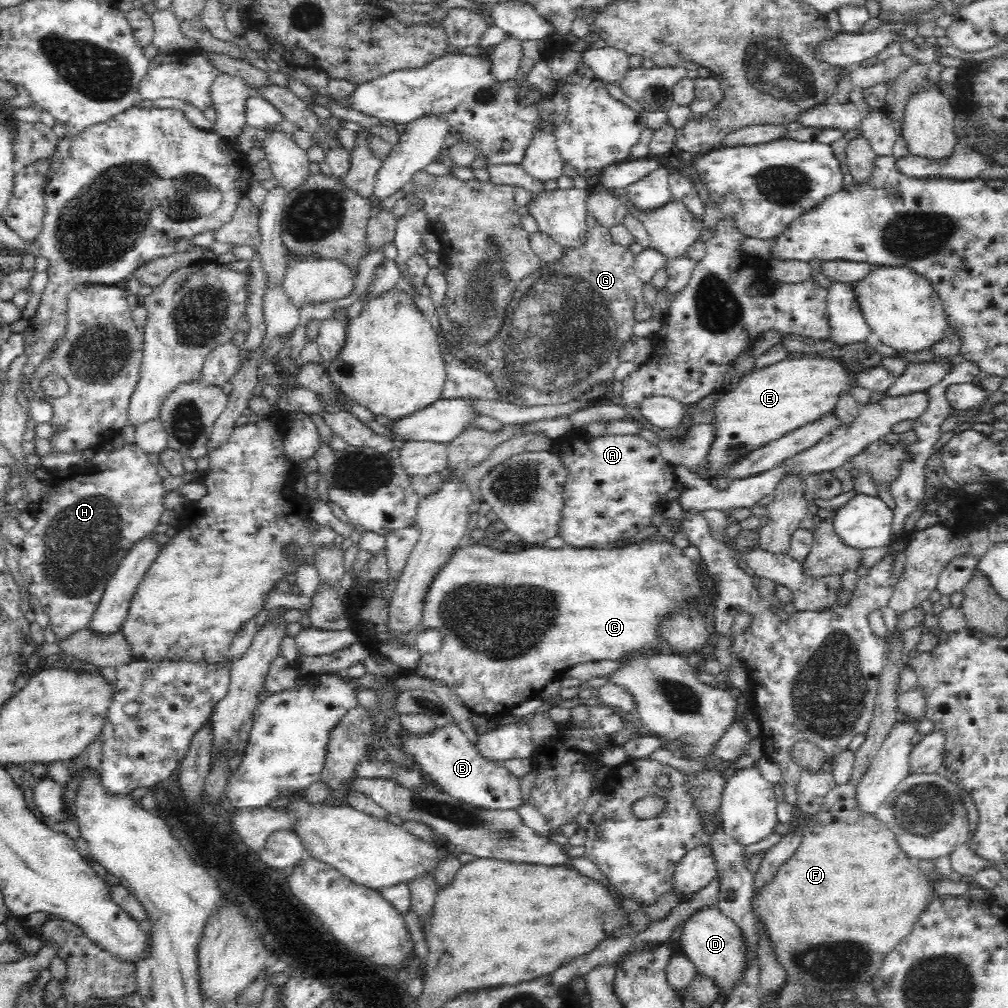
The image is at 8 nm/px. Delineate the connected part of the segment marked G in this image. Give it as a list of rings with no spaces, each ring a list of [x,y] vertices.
[[[588,215],[587,223],[587,237],[585,243],[577,249],[565,249],[563,257],[556,261],[553,265],[544,265],[526,278],[523,278],[518,284],[517,289],[513,292],[511,303],[509,306],[509,313],[502,323],[497,337],[490,341],[488,345],[478,347],[472,341],[468,341],[468,337],[461,340],[461,348],[477,363],[482,363],[489,372],[489,377],[494,381],[496,388],[503,392],[501,400],[512,404],[519,404],[520,406],[536,406],[536,405],[551,405],[564,404],[572,400],[577,400],[582,405],[587,406],[588,400],[599,397],[600,395],[609,395],[612,390],[612,381],[614,380],[614,371],[620,364],[619,352],[626,342],[630,341],[633,336],[632,328],[636,324],[634,318],[634,309],[637,304],[644,302],[642,297],[642,288],[644,283],[638,279],[638,275],[634,272],[633,266],[635,255],[628,249],[628,247],[619,245],[613,241],[608,228],[601,226],[593,216]]]

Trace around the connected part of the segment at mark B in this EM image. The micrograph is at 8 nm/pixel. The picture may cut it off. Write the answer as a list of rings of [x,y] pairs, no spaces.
[[[454,720],[442,728],[436,727],[434,733],[423,737],[414,737],[402,730],[399,740],[400,749],[411,756],[422,772],[452,798],[486,810],[512,810],[523,804],[518,777],[501,763],[484,759],[478,754],[474,744]]]

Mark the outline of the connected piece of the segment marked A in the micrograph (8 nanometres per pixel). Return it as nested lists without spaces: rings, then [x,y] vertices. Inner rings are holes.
[[[570,428],[560,438],[552,440],[548,453],[554,453],[560,465],[566,469],[566,482],[562,488],[564,508],[560,512],[558,535],[565,540],[566,546],[576,548],[601,548],[608,542],[632,538],[636,532],[650,526],[650,521],[663,512],[668,504],[660,503],[660,498],[666,496],[679,480],[673,465],[660,454],[656,445],[651,445],[645,438],[638,435],[590,435],[582,429]]]

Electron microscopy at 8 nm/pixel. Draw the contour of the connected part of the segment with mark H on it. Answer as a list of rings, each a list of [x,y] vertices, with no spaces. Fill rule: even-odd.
[[[125,444],[122,448],[111,450],[108,459],[98,465],[66,471],[37,467],[27,477],[20,477],[15,472],[11,474],[10,490],[15,487],[23,489],[23,495],[31,500],[27,511],[36,520],[20,546],[19,572],[28,592],[40,601],[50,618],[50,630],[56,633],[60,642],[87,627],[104,595],[108,580],[120,562],[132,546],[153,534],[165,510],[163,499],[167,491],[162,482],[158,467],[136,444]]]

